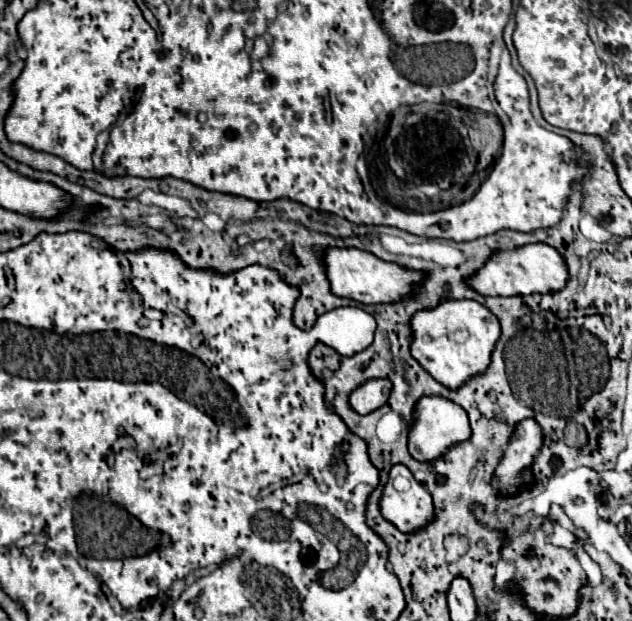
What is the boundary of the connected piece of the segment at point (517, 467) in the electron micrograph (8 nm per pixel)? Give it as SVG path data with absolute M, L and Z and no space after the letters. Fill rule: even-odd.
M534 419L520 421L510 443L504 449L504 459L496 467L494 481L500 487L502 495L514 495L520 483L532 479L530 465L540 447L542 447L540 425Z

